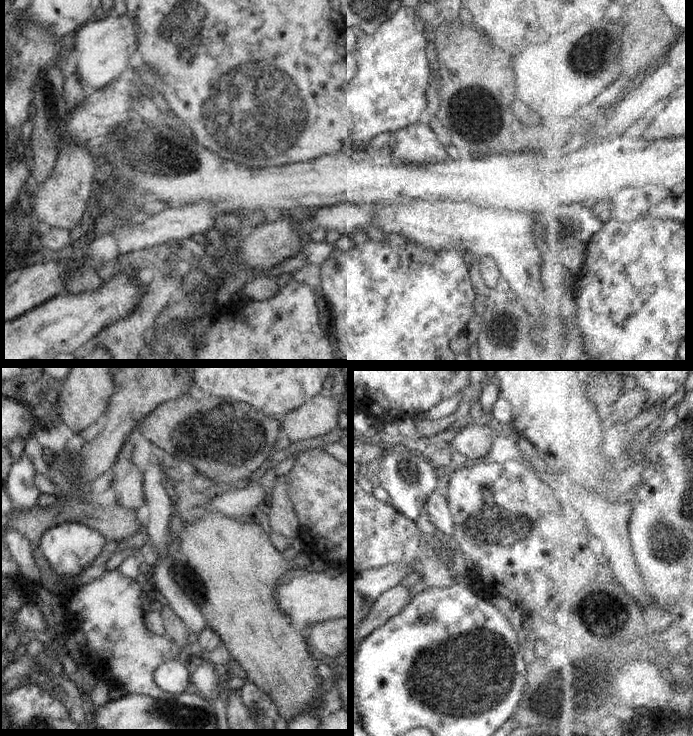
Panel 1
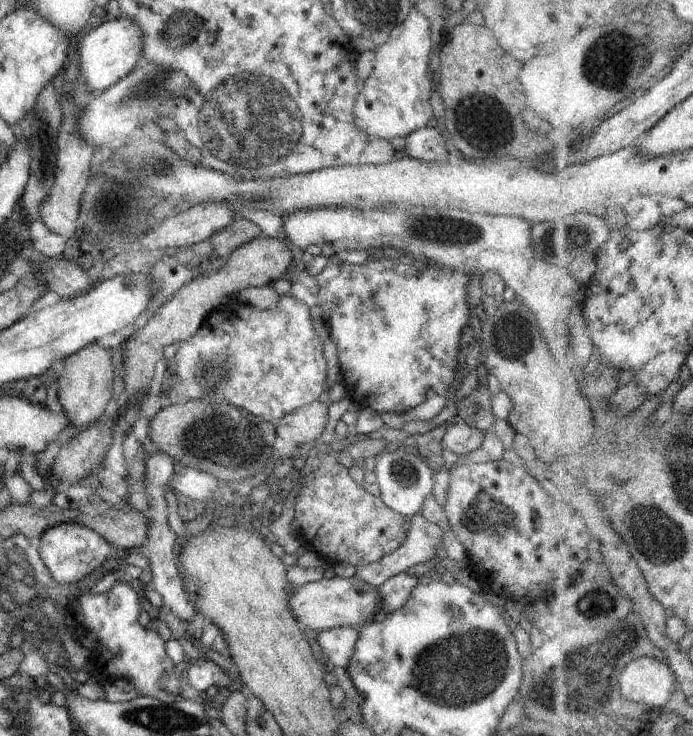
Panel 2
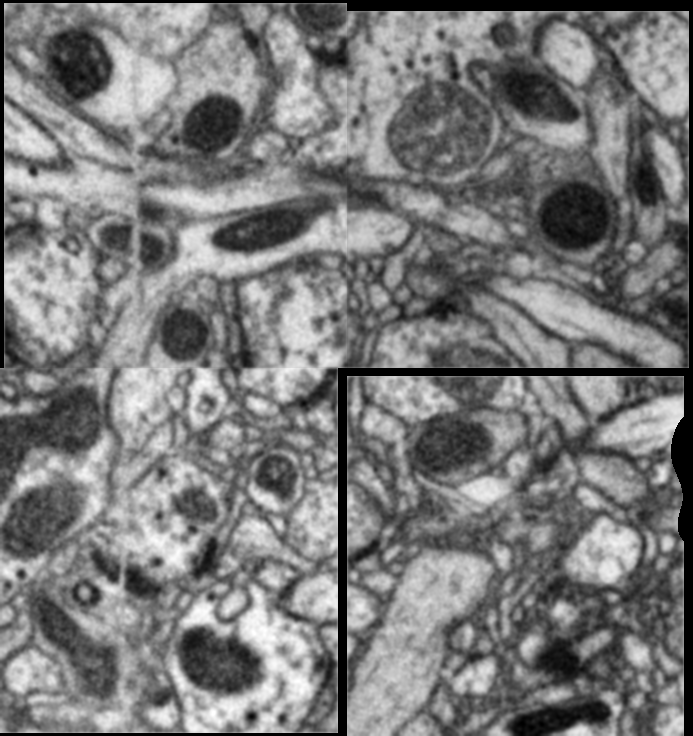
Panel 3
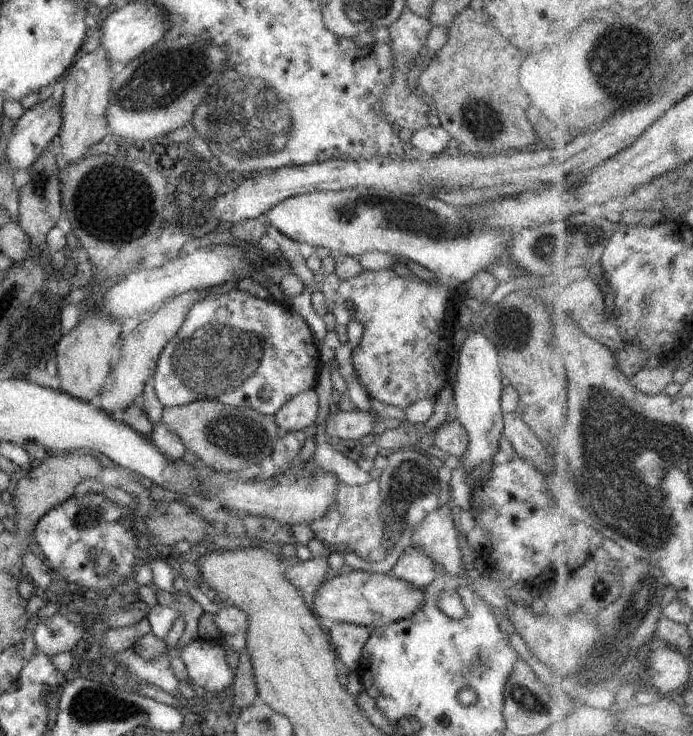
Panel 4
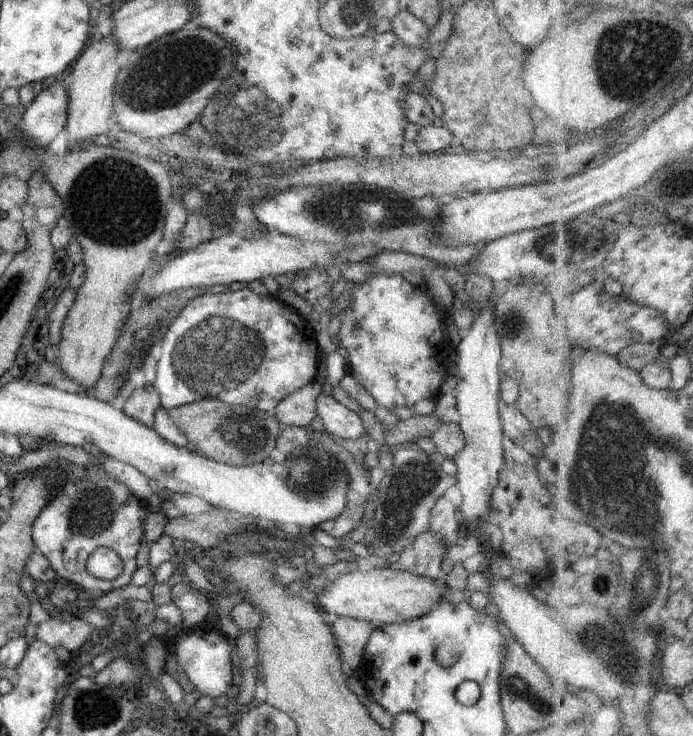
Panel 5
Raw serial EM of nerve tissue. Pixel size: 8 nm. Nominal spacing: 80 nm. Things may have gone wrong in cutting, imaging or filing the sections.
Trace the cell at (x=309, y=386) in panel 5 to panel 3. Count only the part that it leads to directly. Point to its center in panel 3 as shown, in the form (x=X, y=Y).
(x=377, y=424)

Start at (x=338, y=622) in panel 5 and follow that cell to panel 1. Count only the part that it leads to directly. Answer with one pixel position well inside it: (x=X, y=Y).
(x=331, y=638)

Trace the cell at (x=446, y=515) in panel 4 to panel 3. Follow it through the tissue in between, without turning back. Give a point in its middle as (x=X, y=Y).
(x=253, y=539)

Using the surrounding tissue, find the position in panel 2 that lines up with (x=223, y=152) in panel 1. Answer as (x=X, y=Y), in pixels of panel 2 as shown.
(x=218, y=161)

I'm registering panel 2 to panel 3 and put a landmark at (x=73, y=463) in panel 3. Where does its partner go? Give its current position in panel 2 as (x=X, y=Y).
(x=610, y=467)

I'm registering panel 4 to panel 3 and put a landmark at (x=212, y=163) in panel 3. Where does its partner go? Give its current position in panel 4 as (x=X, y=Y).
(x=483, y=161)

